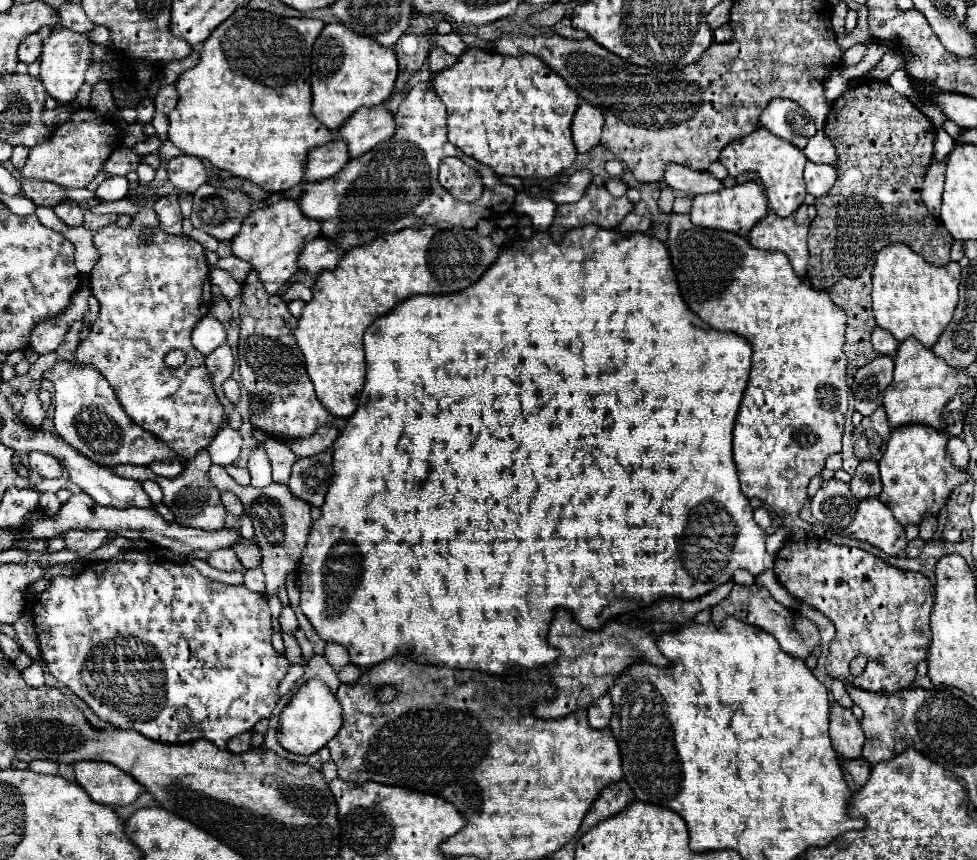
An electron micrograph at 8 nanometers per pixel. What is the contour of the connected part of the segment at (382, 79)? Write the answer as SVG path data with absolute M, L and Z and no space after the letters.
M326 24L312 52L312 114L330 130L338 130L354 110L382 104L394 88L396 74L398 64L392 48L380 46L342 24Z

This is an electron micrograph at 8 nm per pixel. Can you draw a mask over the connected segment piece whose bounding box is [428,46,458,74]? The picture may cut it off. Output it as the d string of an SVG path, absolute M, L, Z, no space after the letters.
M436 46L428 54L428 66L430 66L430 72L434 72L434 74L440 72L440 70L444 70L444 68L448 68L448 66L452 66L456 60L458 58L446 54L442 48L436 48Z

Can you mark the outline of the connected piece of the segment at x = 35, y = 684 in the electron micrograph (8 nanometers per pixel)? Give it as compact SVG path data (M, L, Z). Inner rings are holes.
M40 658L32 660L32 664L30 664L26 670L22 670L22 678L24 678L24 680L26 680L26 684L28 684L28 686L32 686L32 688L40 688L40 686L44 686L42 660L40 660Z

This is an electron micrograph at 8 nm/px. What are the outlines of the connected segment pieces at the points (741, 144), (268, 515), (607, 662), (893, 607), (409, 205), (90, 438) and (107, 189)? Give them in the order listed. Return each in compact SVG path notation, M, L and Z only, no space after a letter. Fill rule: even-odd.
M758 128L752 134L748 134L742 140L734 140L728 146L722 148L720 158L718 158L730 176L738 176L744 170L756 170L760 174L760 180L764 184L764 188L768 190L768 200L770 200L770 208L778 214L778 216L788 216L792 214L806 196L806 182L804 182L804 166L806 166L806 156L802 150L798 150L794 144L786 142L780 136L774 136L770 130L766 128Z
M218 464L210 466L208 478L220 492L230 490L240 498L244 510L248 512L254 524L256 542L262 548L262 570L266 576L266 596L278 594L278 590L284 588L286 584L286 576L294 572L302 560L302 550L306 548L306 540L308 540L310 526L312 526L312 516L310 516L312 506L296 498L286 484L272 482L266 488L252 488L252 486L244 488L224 470L224 466L218 466Z
M558 610L554 614L546 640L548 640L548 646L552 646L558 652L558 658L550 666L546 666L556 694L552 698L552 704L544 700L534 706L534 716L538 718L560 718L560 716L572 714L574 710L588 708L596 698L608 692L610 682L614 682L614 678L622 670L626 670L626 666L630 666L636 658L652 662L654 666L668 664L666 658L656 648L656 640L646 628L632 628L628 624L618 624L612 620L598 630L586 630L578 626L572 620L570 612L566 610ZM620 636L622 636L622 644L620 644Z
M788 538L786 544L778 550L774 560L774 576L782 588L786 588L794 598L806 602L814 610L822 612L836 626L836 636L830 644L826 670L830 676L844 678L846 684L852 684L860 690L894 694L912 686L916 678L916 666L926 658L926 648L930 642L930 616L934 608L934 586L922 572L900 570L886 564L882 558L870 554L862 548L838 546L830 540L794 540ZM856 656L866 656L868 664L862 676L850 676L850 660Z
M416 84L402 100L394 114L396 132L390 140L380 142L360 158L352 158L338 174L322 182L304 184L300 198L302 212L308 218L322 222L322 234L340 242L344 250L370 242L376 236L394 234L408 226L440 224L448 222L454 226L476 228L480 220L496 220L512 210L516 190L504 184L498 174L466 156L458 146L446 138L446 108L430 84ZM446 156L458 156L476 168L484 182L482 198L466 204L458 202L438 182L438 166Z
M58 360L52 370L44 374L54 384L54 428L58 436L88 456L90 460L110 466L110 464L140 464L148 466L152 462L172 462L176 460L176 452L158 438L156 434L144 430L142 426L134 424L130 416L124 412L122 404L118 402L114 390L108 386L106 378L86 366L74 366L72 362Z
M110 176L96 188L96 198L102 200L122 200L128 196L130 182L126 176Z

